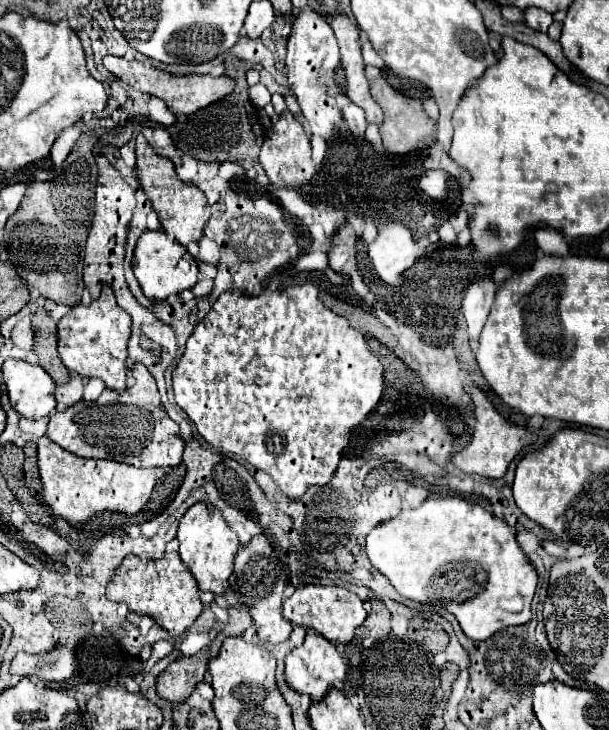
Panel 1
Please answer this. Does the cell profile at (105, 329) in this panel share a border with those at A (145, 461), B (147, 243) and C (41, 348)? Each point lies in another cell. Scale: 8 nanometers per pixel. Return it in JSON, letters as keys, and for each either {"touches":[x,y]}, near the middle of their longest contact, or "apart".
{"A":{"touches":[120,389]},"B":"apart","C":{"touches":[57,350]}}

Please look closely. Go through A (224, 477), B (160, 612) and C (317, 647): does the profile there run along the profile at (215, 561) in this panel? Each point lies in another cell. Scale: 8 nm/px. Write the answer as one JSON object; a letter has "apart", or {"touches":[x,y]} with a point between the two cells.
{"A":{"touches":[212,504]},"B":{"touches":[188,570]},"C":"apart"}

